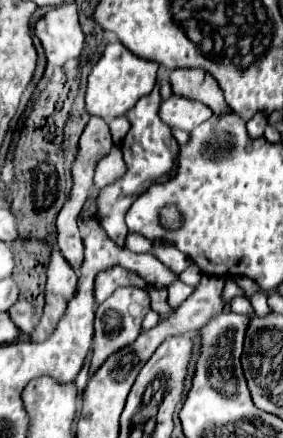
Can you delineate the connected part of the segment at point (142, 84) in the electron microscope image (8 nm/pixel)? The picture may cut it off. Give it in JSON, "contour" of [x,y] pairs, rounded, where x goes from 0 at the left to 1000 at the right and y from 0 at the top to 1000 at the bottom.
{"contour":[[[417,94],[389,98],[311,176],[311,199],[304,199],[304,253],[311,253],[311,263],[339,263],[339,267],[424,267],[424,263],[438,263],[459,244],[473,244],[473,235],[495,221],[523,217],[544,203],[551,167],[558,167],[558,144],[466,126]]]}

